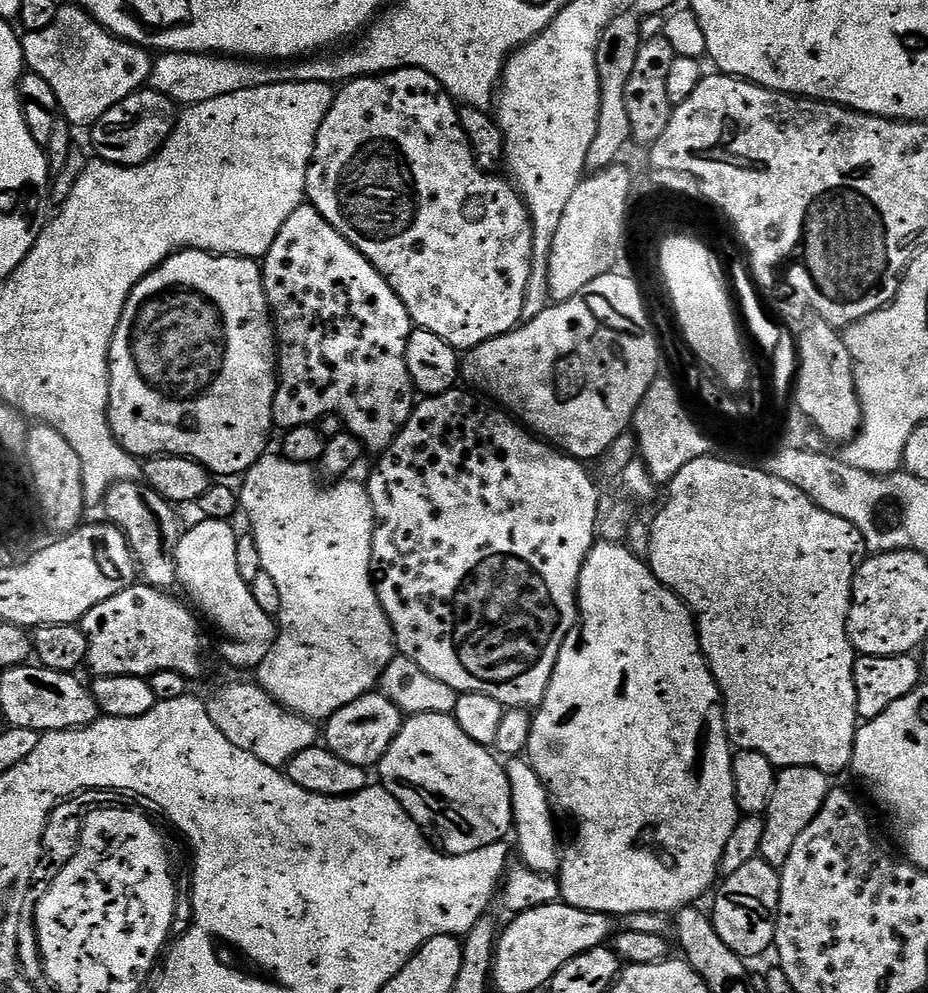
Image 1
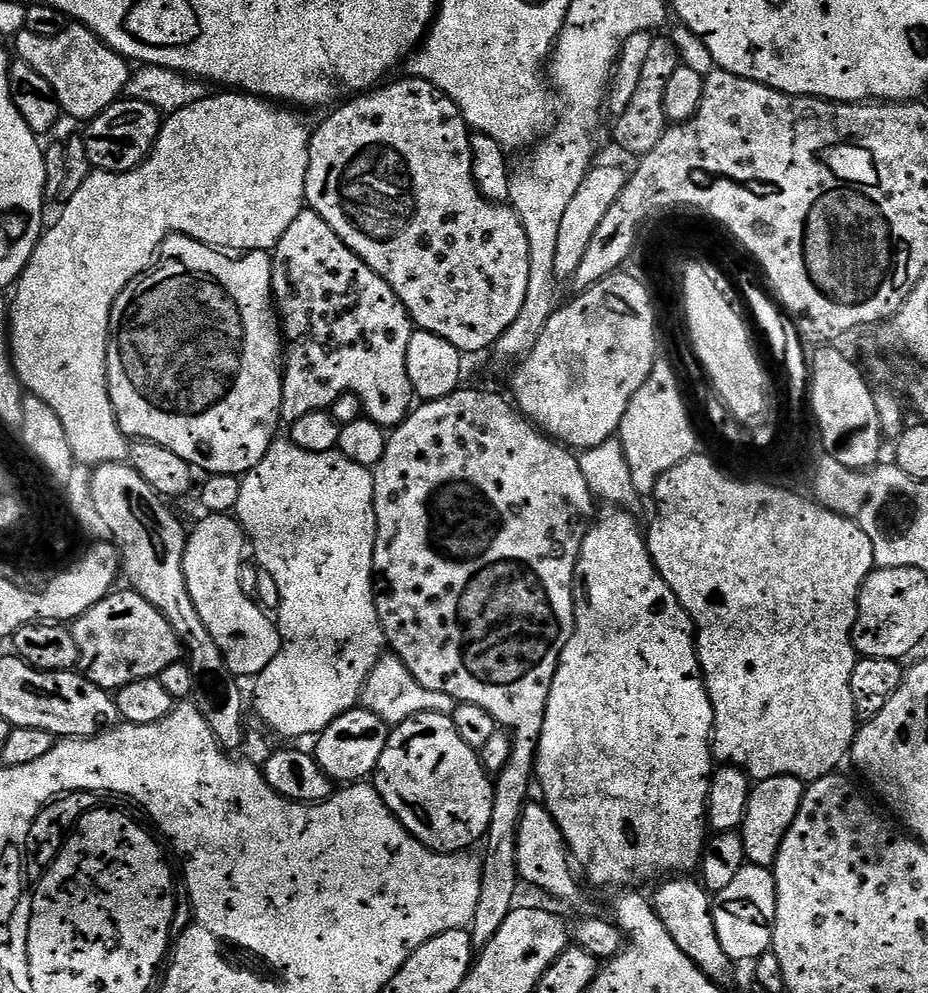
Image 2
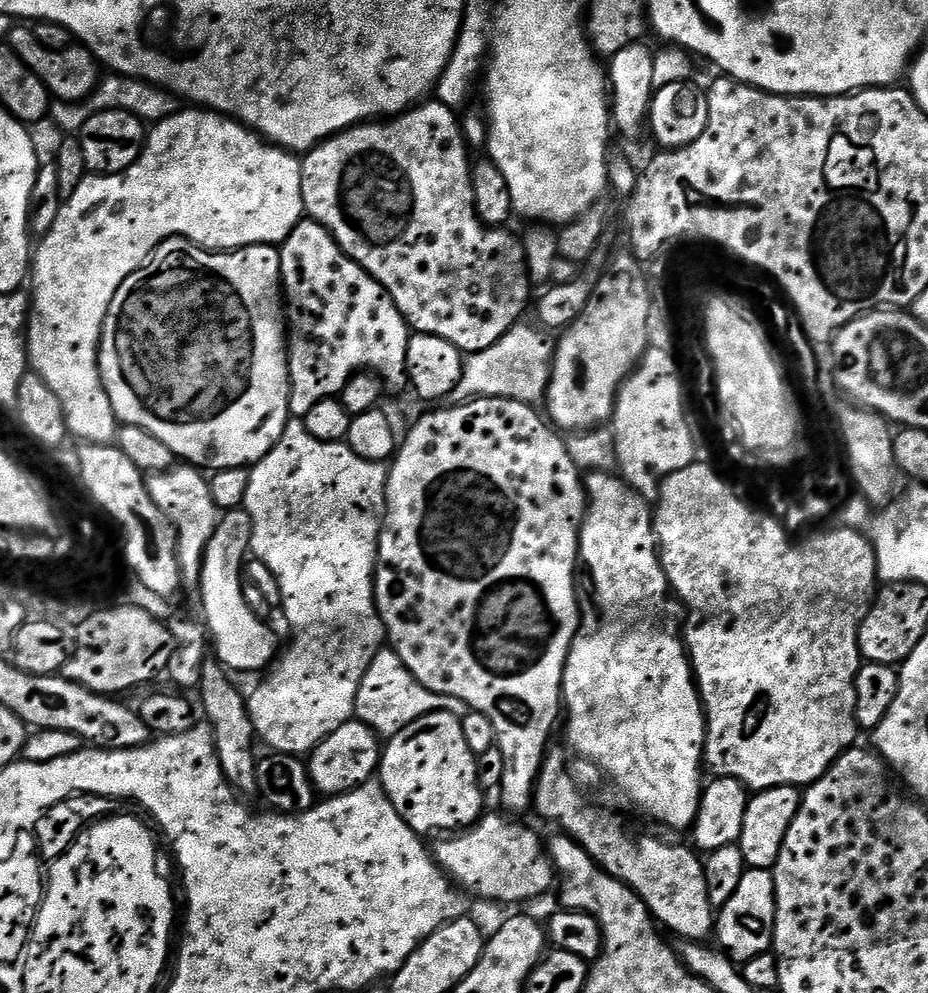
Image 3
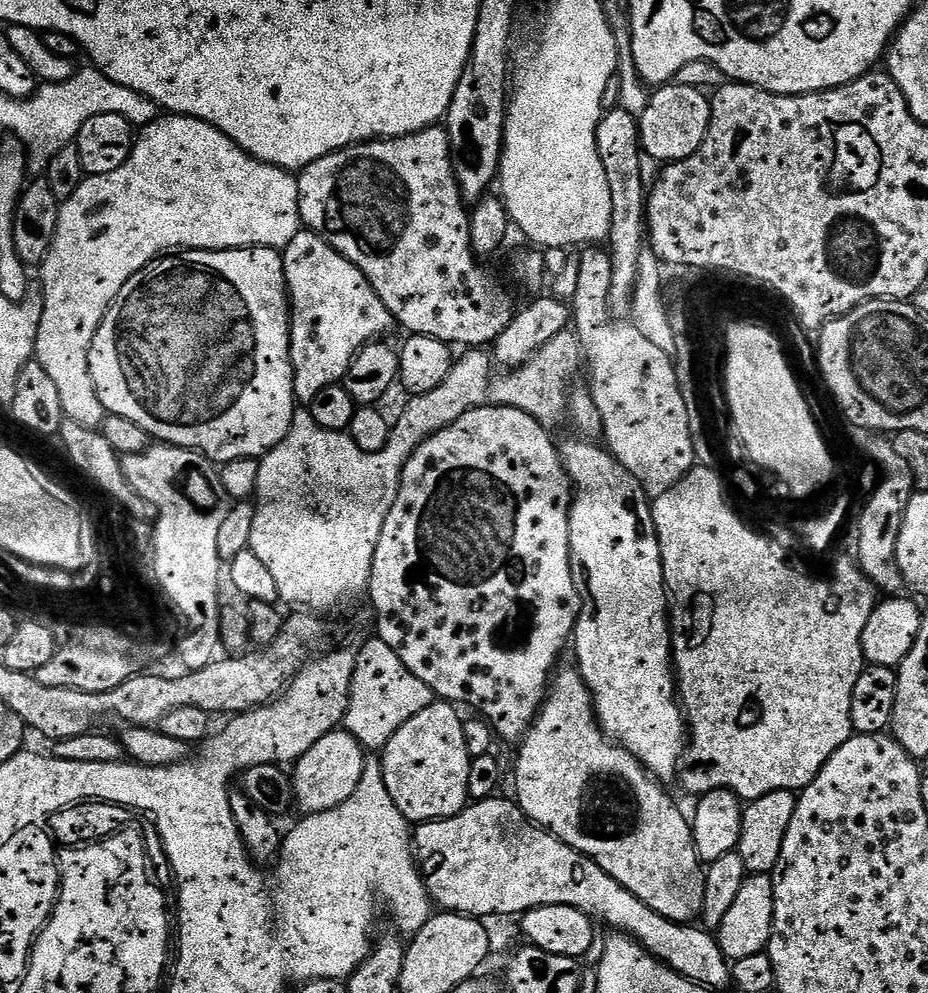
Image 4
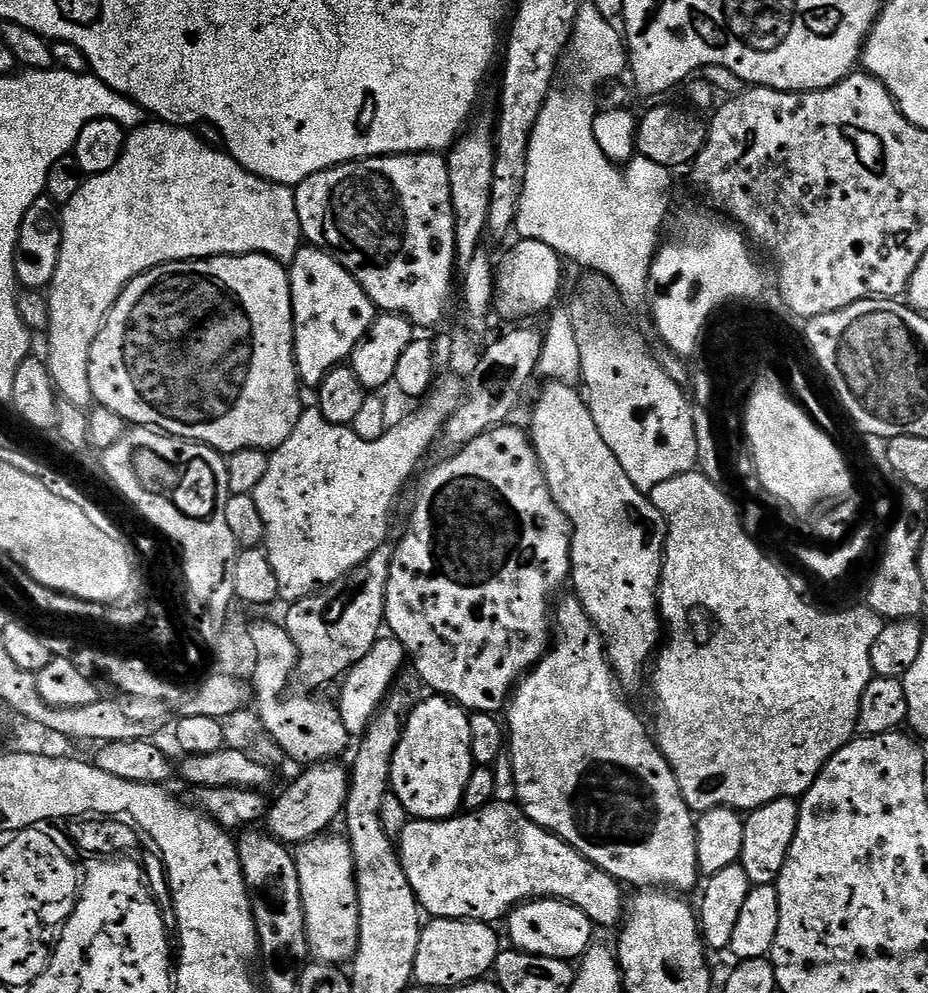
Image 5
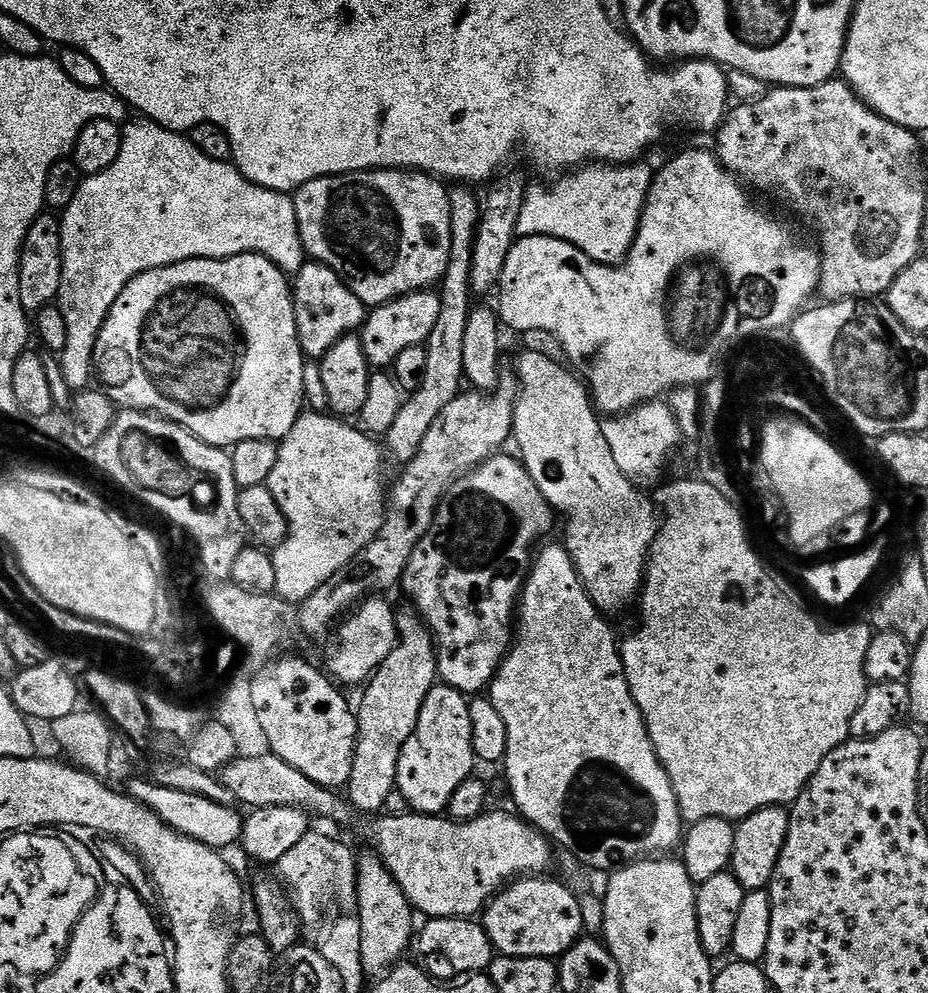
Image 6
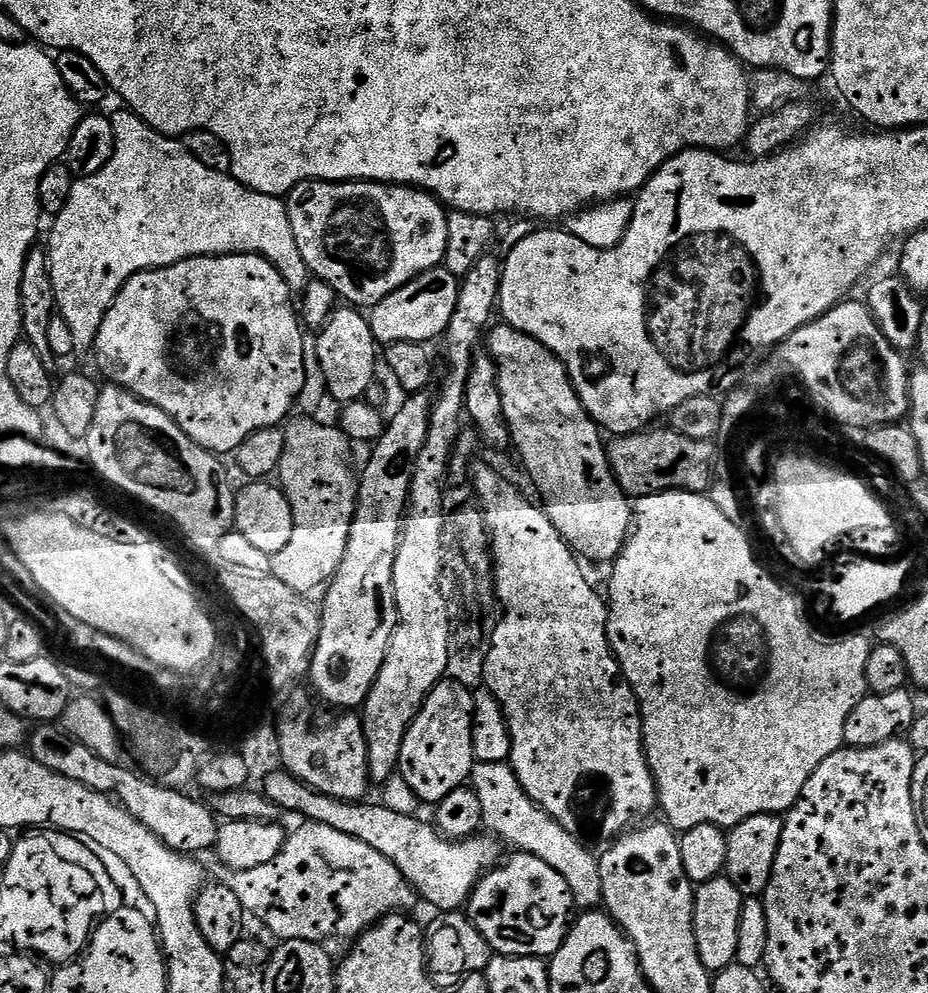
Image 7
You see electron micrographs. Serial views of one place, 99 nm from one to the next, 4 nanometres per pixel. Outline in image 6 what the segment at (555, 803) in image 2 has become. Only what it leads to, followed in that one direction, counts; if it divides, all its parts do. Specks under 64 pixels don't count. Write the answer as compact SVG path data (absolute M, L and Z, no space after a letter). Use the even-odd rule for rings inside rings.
M524 352L514 363L516 379L520 382L520 396L516 400L512 423L515 451L548 505L559 515L560 512L564 515L562 540L572 555L572 564L584 583L588 597L601 612L611 614L637 599L644 582L648 550L656 540L658 512L636 493L637 485L624 476L614 462L610 445L603 437L601 417L583 379L557 360L551 360L540 352Z

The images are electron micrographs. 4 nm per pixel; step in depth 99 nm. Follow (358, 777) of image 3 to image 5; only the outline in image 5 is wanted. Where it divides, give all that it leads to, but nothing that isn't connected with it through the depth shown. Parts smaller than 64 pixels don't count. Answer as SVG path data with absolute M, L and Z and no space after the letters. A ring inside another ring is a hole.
M335 759L323 764L305 767L304 772L280 797L271 801L266 813L266 828L281 844L299 846L314 836L327 833L337 819L341 819L344 804L348 800L349 769Z

